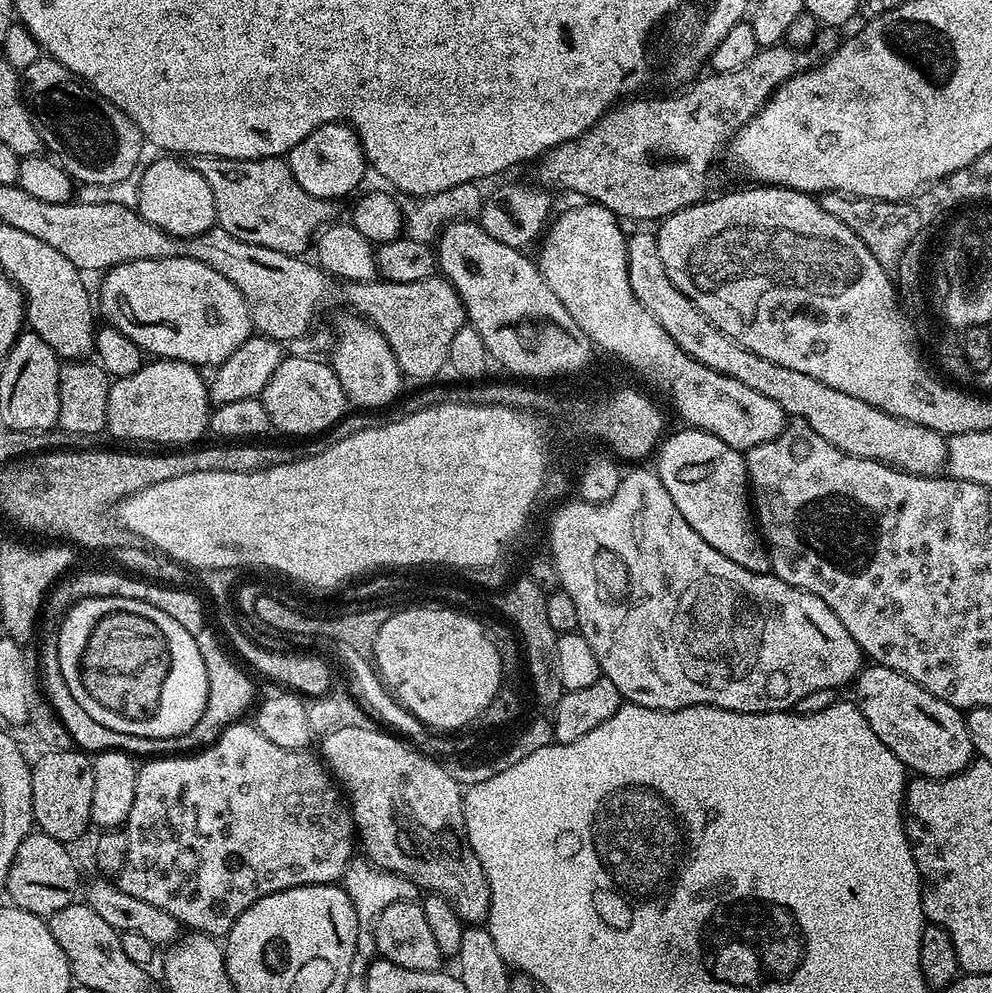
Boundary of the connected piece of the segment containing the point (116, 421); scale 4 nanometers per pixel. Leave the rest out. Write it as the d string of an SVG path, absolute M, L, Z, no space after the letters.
M149 359L134 374L121 376L111 381L108 389L108 427L107 435L117 436L120 440L141 440L141 445L168 444L164 446L192 446L200 440L210 428L213 410L211 396L208 395L209 381L199 367L181 360Z

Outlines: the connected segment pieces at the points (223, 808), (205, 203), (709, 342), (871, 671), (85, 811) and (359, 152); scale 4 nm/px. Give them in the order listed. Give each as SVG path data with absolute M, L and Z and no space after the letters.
M244 723L228 725L215 742L198 752L182 756L148 758L137 767L134 806L130 806L126 825L130 850L126 850L126 862L118 877L120 889L126 894L134 898L142 898L142 902L150 902L150 906L158 906L158 910L166 910L166 914L170 914L185 929L204 932L213 938L227 937L228 931L234 926L238 917L264 896L287 888L301 888L307 884L336 884L343 881L344 872L354 859L352 813L329 769L315 755L312 757L311 751L286 750L270 742L270 738L266 738L266 734L259 732L255 723Z
M160 159L164 160L154 161L148 169L145 167L139 173L140 189L136 192L134 204L140 216L171 236L195 236L208 232L216 224L216 207L206 178L202 178L202 174L183 159Z
M655 231L636 232L633 236L631 233L627 241L630 290L634 290L638 302L688 356L742 382L742 386L750 386L750 390L758 390L758 394L766 394L766 398L774 398L774 402L778 402L778 406L782 406L789 417L805 420L819 436L826 438L826 442L852 456L879 460L901 472L913 472L915 476L934 476L945 471L946 440L940 433L926 426L900 420L858 398L850 398L850 394L842 394L842 390L834 390L818 382L818 378L810 378L810 374L786 370L786 366L778 366L746 350L725 332L719 332L692 305L690 298L686 298L686 294L682 294L682 290L670 282L666 268L658 258Z
M880 664L861 668L860 675L854 681L855 688L854 703L856 707L866 718L866 722L870 722L874 734L878 734L878 738L882 738L885 746L903 762L909 773L926 776L930 780L944 780L947 776L958 774L963 768L967 768L969 764L973 763L974 753L965 713L950 702L942 702L942 698L930 694L925 688L918 686L918 682L889 668L883 668Z
M71 748L66 751L56 749L42 752L42 756L31 765L32 816L35 827L50 838L60 840L64 845L71 845L87 828L92 817L94 774L91 757L83 751Z
M341 122L339 124L323 124L318 126L298 146L287 152L286 159L298 186L306 190L314 198L323 200L343 201L343 196L348 196L364 180L364 171L369 171L370 165L364 159L364 147L356 137L353 128Z

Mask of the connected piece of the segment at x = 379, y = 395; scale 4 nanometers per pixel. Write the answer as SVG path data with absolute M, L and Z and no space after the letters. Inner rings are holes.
M347 315L336 324L340 333L336 336L336 349L330 357L331 366L338 374L338 382L342 382L349 405L356 407L357 404L360 410L381 410L401 395L400 387L406 383L406 377L400 371L394 350L390 350L390 342L386 342L384 335L364 317Z

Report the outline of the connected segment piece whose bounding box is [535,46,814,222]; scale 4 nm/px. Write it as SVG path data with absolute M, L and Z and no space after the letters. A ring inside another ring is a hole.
M793 46L761 48L759 52L754 54L754 58L750 58L750 62L746 62L746 66L742 66L733 72L708 74L705 80L700 78L695 82L689 83L685 87L688 89L685 92L678 93L677 96L668 96L665 100L634 100L638 98L628 98L632 100L626 101L627 99L625 99L623 102L609 108L588 132L581 133L576 140L567 140L565 144L559 144L556 148L550 149L550 151L539 157L538 163L535 165L535 167L537 166L536 172L540 175L541 181L539 180L539 183L547 186L549 189L560 187L565 188L568 192L577 192L578 195L584 196L580 198L587 198L593 204L600 204L624 222L627 222L627 220L653 220L653 222L659 222L664 217L674 214L678 210L688 208L691 204L698 204L709 195L708 187L712 184L712 167L715 166L720 152L722 156L722 149L725 147L726 142L731 140L734 133L741 126L748 123L748 119L776 93L777 88L782 87L791 76L797 76L800 72L813 67L814 59L812 60L810 52Z

